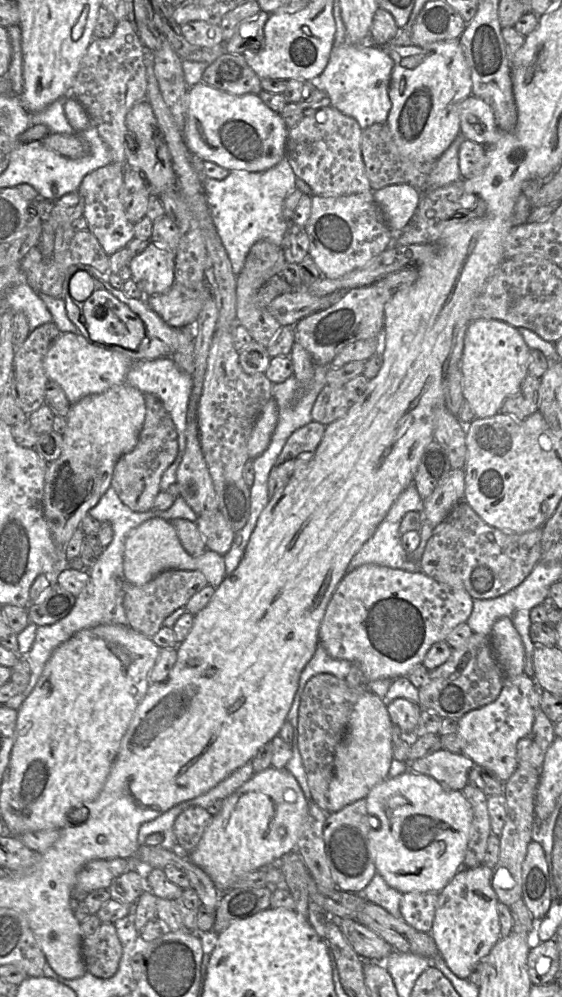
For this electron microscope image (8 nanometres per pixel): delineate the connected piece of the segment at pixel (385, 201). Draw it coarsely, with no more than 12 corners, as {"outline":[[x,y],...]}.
{"outline":[[408,184],[373,192],[394,234],[408,225],[421,195]]}

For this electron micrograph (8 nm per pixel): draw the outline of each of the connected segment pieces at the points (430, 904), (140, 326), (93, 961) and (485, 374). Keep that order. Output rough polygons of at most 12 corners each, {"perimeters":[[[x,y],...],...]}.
{"perimeters":[[[403,893],[401,918],[430,933],[438,894]],[[105,289],[84,302],[92,342],[138,350],[140,316]],[[114,923],[84,937],[88,972],[113,977],[123,954]],[[473,320],[461,360],[476,418],[501,412],[529,374],[518,329]]]}

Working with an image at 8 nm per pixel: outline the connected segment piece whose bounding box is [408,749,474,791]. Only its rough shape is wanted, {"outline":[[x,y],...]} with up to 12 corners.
{"outline":[[444,749],[408,763],[442,787],[461,791],[473,761]]}

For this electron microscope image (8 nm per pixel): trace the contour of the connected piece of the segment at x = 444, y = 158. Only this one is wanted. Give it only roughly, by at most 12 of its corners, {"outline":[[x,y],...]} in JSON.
{"outline":[[461,133],[437,159],[427,190],[461,179],[459,147]]}

